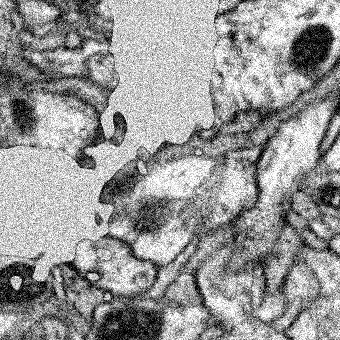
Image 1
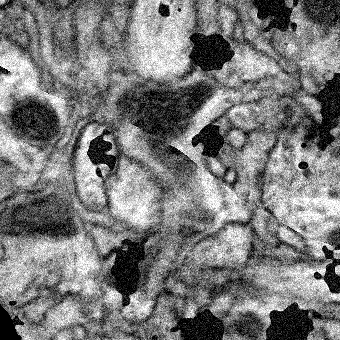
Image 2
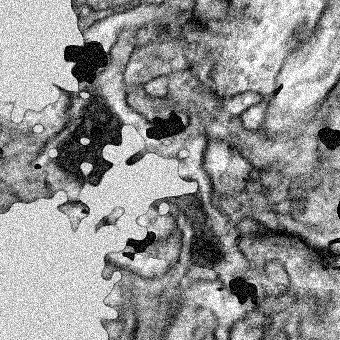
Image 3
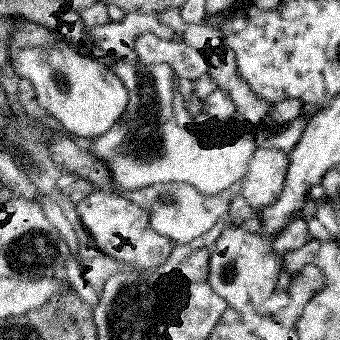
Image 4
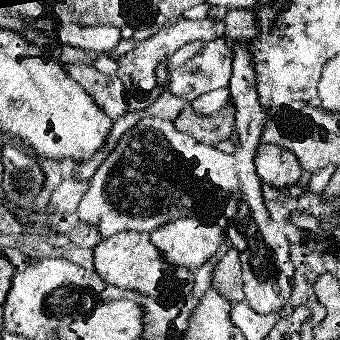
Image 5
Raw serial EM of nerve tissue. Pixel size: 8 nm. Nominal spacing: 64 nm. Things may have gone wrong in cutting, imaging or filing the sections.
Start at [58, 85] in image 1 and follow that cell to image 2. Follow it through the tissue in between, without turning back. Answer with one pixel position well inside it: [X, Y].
[157, 128]

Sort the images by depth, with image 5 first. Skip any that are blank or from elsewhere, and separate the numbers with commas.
5, 3, 2, 4, 1

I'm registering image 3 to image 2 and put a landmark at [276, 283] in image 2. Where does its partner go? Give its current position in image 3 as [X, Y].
[275, 145]

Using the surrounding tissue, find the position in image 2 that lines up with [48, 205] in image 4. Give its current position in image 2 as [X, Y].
[47, 85]

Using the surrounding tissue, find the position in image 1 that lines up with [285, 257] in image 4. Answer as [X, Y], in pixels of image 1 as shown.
[271, 263]

